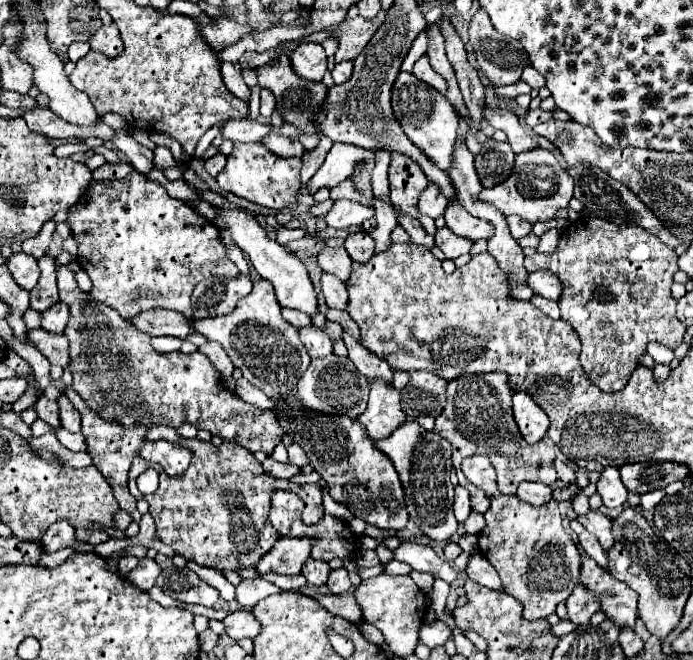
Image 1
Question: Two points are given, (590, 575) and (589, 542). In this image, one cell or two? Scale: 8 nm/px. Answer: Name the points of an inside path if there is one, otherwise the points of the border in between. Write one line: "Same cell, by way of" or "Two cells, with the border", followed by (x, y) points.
Two cells, with the border (582, 553), (586, 554), (586, 556), (592, 557), (603, 569), (608, 569)

